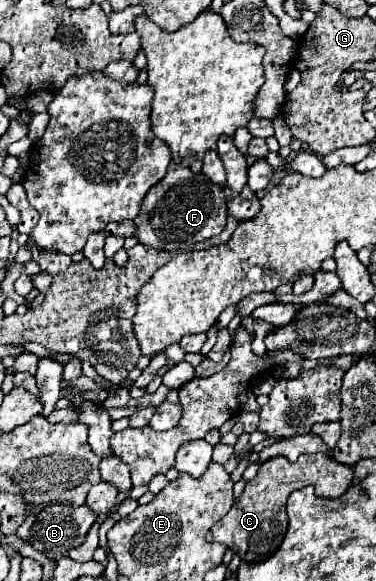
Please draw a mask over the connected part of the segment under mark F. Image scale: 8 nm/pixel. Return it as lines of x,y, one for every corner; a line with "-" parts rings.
170,163
164,179
152,185
144,197
140,213
134,219
136,231
132,237
158,251
184,253
198,241
220,235
226,225
226,211
228,207
222,185
212,183
204,173
192,173
190,167

